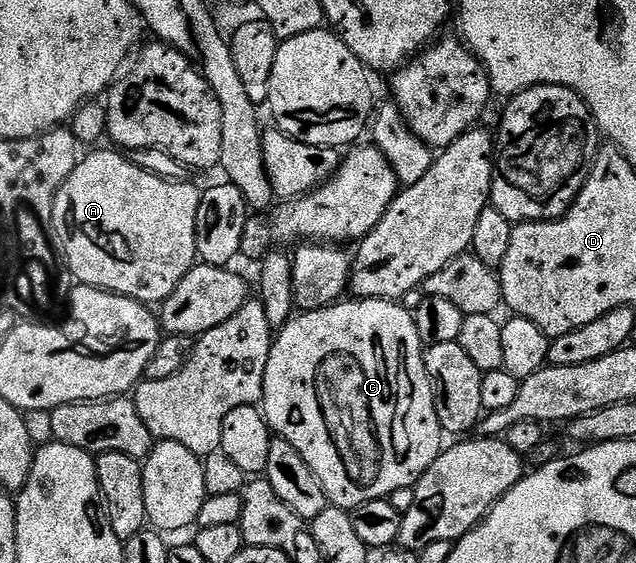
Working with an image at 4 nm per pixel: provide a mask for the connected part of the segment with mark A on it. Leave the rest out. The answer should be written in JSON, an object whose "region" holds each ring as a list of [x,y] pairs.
{"region":[[[103,148],[92,149],[92,154],[84,153],[56,192],[49,230],[57,253],[76,283],[144,304],[162,304],[197,262],[195,225],[200,187],[195,187],[191,180],[159,178],[145,172],[118,149],[99,149]]]}

